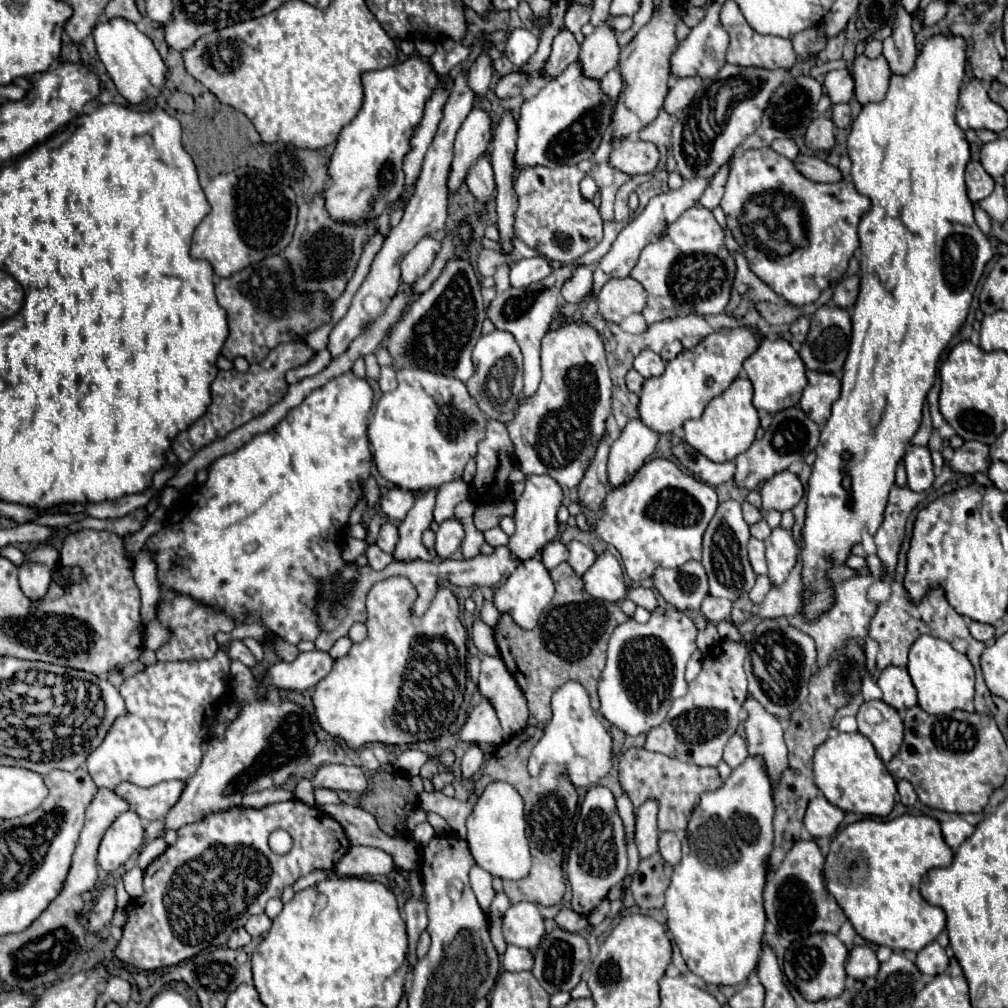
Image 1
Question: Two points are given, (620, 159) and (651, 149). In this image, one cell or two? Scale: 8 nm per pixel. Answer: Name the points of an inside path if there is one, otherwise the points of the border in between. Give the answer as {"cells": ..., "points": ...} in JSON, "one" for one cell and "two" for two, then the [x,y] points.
{"cells":"one","points":[[639,151]]}

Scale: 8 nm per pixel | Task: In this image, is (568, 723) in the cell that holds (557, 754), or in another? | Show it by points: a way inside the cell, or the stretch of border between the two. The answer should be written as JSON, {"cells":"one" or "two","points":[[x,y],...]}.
{"cells":"one","points":[[559,738]]}

